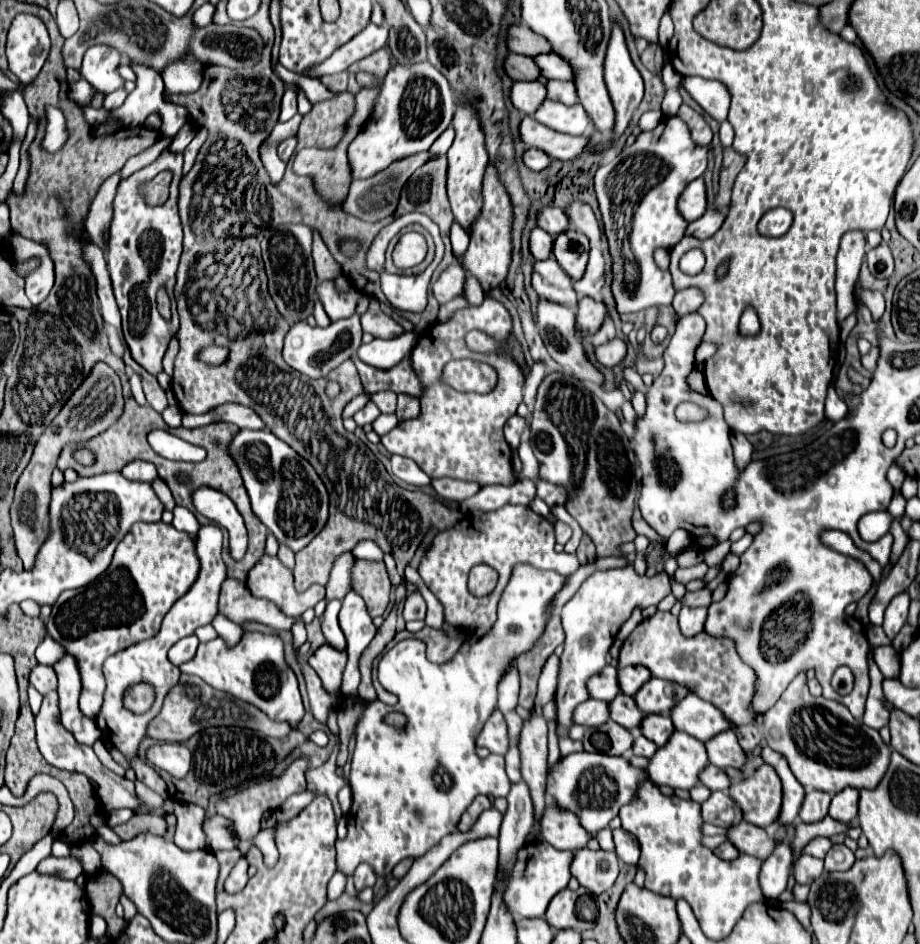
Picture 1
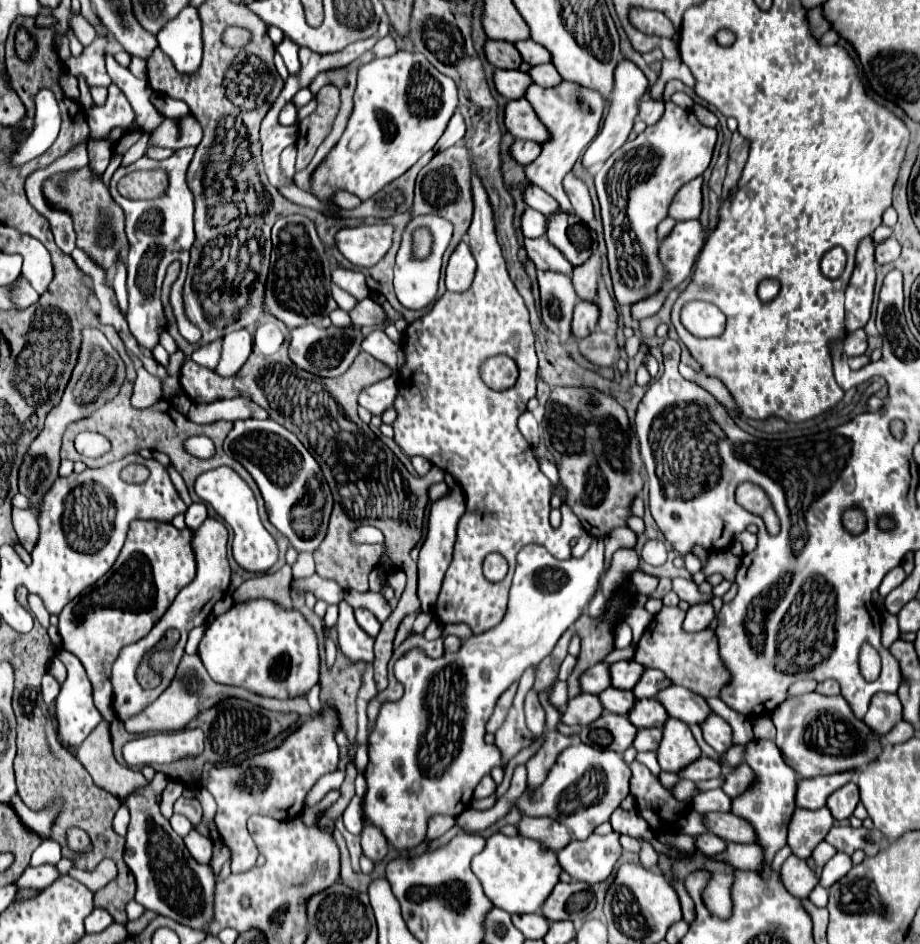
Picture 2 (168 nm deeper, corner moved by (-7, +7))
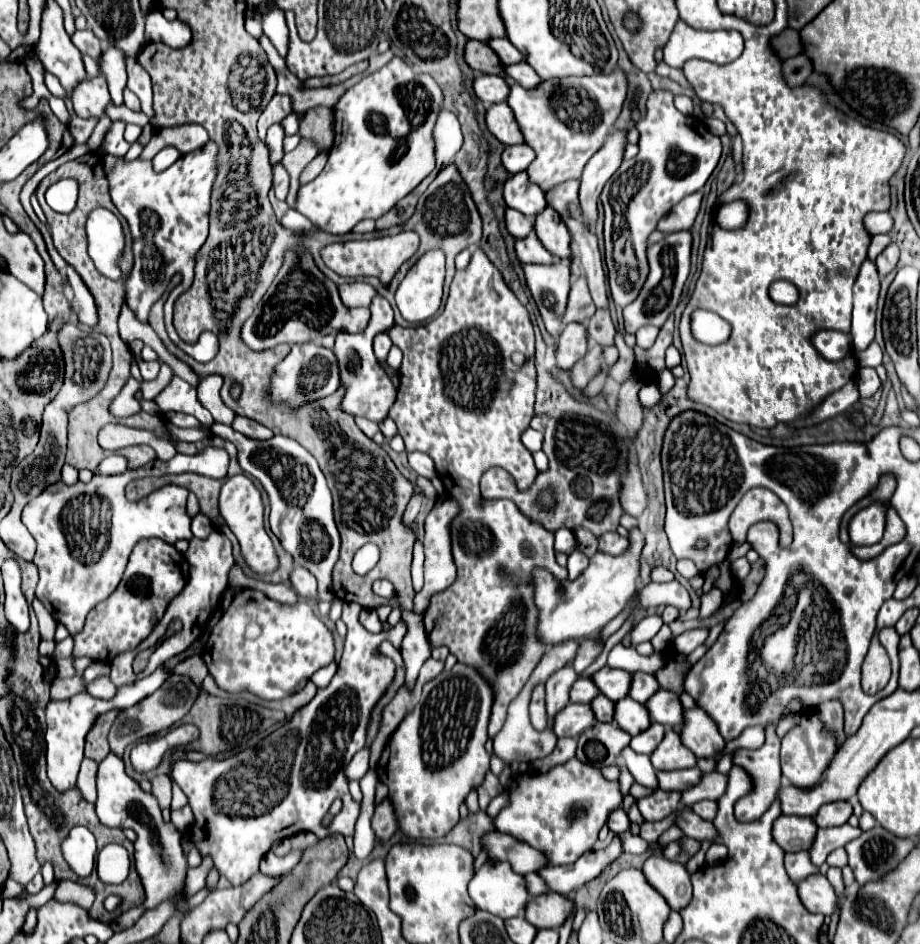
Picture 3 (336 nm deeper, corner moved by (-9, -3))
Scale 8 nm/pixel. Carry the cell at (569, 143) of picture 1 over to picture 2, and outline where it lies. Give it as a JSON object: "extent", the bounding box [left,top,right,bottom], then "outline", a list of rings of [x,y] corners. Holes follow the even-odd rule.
{"extent":[505,99,549,143],"outline":[[[515,99],[505,105],[505,127],[511,131],[515,139],[531,139],[537,143],[545,143],[549,139],[549,131],[537,119],[533,107],[525,99]]]}

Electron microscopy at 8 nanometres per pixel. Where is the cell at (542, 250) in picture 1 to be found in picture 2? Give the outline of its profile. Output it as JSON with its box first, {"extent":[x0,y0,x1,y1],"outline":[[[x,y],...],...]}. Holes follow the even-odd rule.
{"extent":[521,207,547,237],"outline":[[[525,207],[521,215],[521,231],[525,237],[543,237],[547,231],[547,219],[539,211]]]}

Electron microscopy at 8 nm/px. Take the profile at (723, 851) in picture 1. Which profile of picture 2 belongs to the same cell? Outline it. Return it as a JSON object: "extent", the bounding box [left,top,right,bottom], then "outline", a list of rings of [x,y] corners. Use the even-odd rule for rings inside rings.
{"extent":[693,833,725,855],"outline":[[[711,833],[695,835],[693,841],[695,841],[695,849],[705,853],[705,855],[715,855],[715,853],[721,853],[725,849],[725,841],[719,839],[717,835],[711,835]]]}

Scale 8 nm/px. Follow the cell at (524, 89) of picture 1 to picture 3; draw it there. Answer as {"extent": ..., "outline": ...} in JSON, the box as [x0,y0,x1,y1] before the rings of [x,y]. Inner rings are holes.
{"extent":[473,75,509,105],"outline":[[[483,75],[477,77],[473,83],[475,95],[485,103],[485,105],[493,105],[493,103],[501,103],[507,101],[509,97],[509,85],[503,77],[497,75]]]}

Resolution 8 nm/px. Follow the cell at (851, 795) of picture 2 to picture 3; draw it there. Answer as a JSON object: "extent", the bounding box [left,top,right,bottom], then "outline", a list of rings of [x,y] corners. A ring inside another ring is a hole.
{"extent":[815,801,853,827],"outline":[[[835,801],[819,809],[815,823],[819,827],[839,827],[839,825],[845,825],[851,815],[853,815],[853,807],[849,801]]]}

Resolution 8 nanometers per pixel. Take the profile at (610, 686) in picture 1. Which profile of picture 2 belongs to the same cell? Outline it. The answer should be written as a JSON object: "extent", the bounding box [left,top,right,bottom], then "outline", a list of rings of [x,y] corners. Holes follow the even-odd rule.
{"extent":[579,663,611,695],"outline":[[[597,663],[595,667],[589,667],[587,671],[583,671],[583,675],[579,677],[579,685],[583,693],[593,693],[599,695],[599,691],[607,689],[611,685],[611,677],[609,677],[609,665],[605,663]]]}

